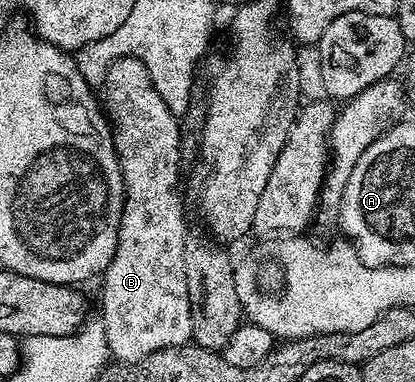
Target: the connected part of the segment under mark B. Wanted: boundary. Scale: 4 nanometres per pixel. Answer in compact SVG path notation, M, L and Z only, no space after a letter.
M118 57L106 70L105 80L102 83L106 89L106 102L104 98L104 113L110 123L110 129L114 136L114 151L118 154L118 163L122 169L122 183L126 186L126 196L122 204L122 219L118 229L118 243L116 252L108 264L108 268L101 275L102 278L102 311L100 317L104 324L106 333L106 343L110 349L111 359L122 364L133 364L144 360L152 352L160 352L164 348L187 345L193 339L192 332L192 312L190 311L190 301L188 300L188 276L184 276L184 248L186 247L186 210L182 207L182 190L178 187L178 181L182 178L182 134L178 131L179 119L160 100L160 92L152 84L150 73L145 64L137 57Z

